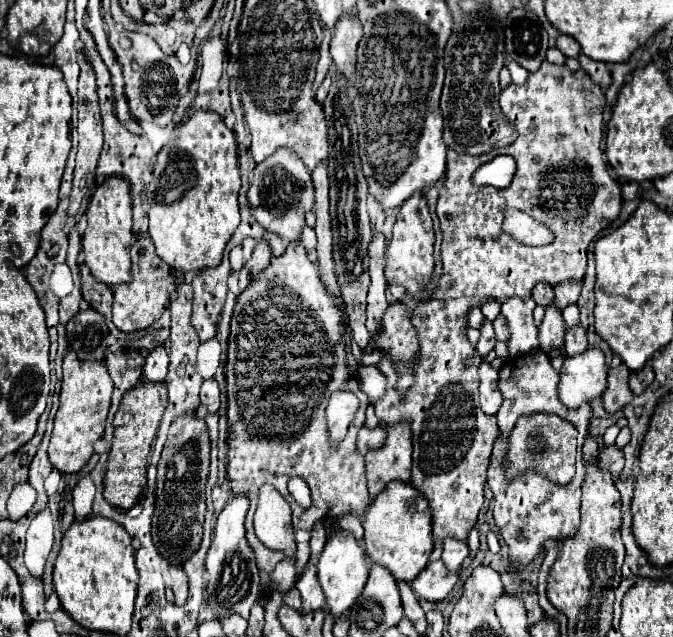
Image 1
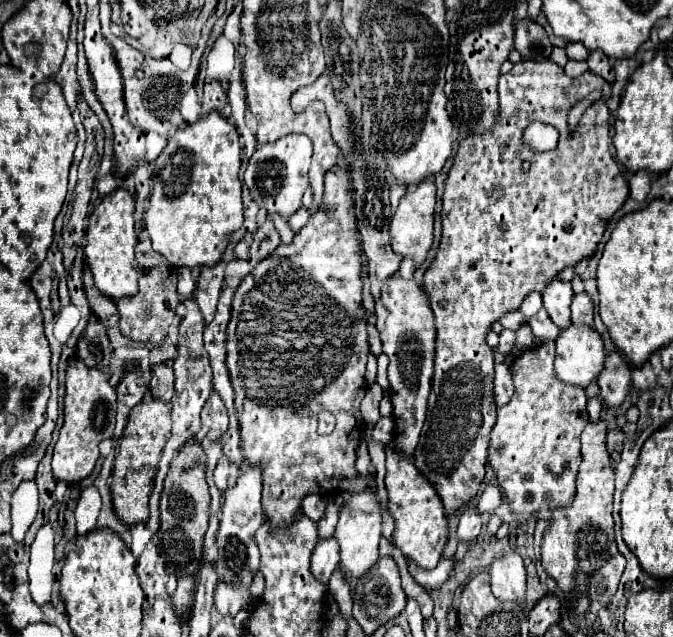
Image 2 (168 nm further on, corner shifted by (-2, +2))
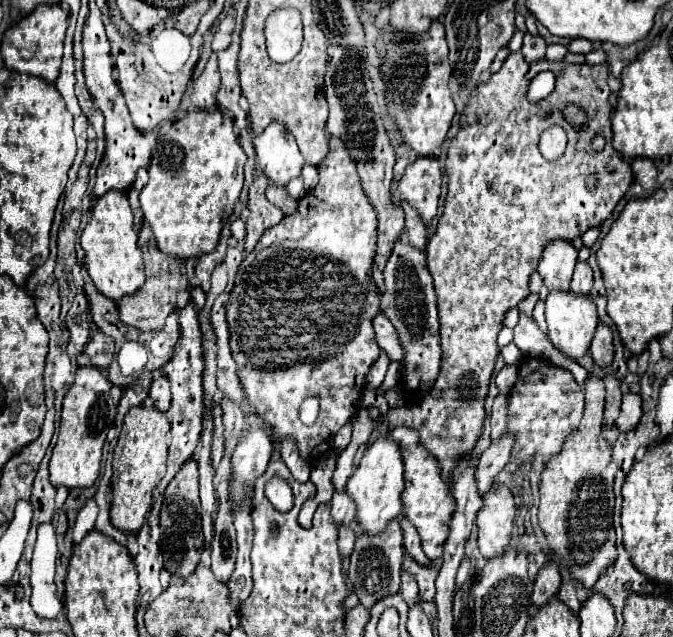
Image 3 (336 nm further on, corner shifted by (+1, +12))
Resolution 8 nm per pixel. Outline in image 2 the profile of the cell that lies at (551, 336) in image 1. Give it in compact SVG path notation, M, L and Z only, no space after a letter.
M551 280L543 292L543 306L549 312L551 320L563 330L563 326L571 324L571 298L573 290L571 284L561 282L561 280Z

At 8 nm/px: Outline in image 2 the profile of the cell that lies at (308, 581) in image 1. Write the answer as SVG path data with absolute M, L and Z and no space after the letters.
M335 538L323 540L315 546L311 556L311 574L317 582L323 582L327 586L331 574L335 572L335 566L339 564L339 546Z

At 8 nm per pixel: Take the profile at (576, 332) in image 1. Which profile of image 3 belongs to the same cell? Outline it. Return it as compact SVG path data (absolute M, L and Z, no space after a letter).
M578 262L576 264L576 270L574 270L574 276L572 276L572 284L570 288L576 292L576 294L590 294L590 288L592 288L592 268L588 266L588 262Z

